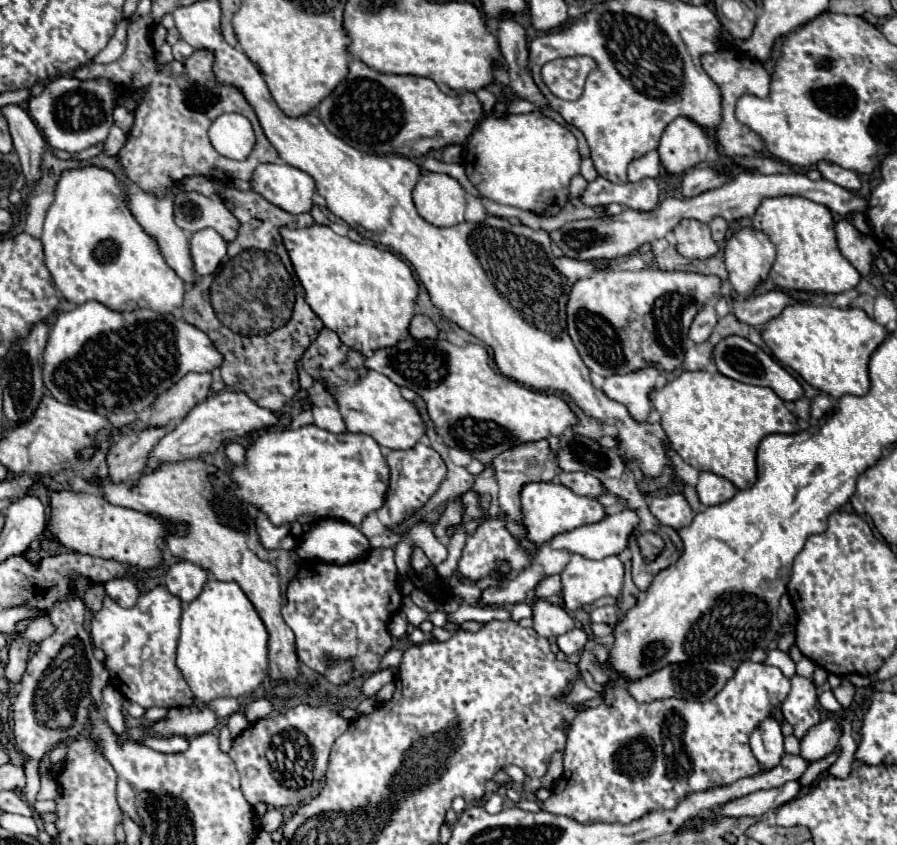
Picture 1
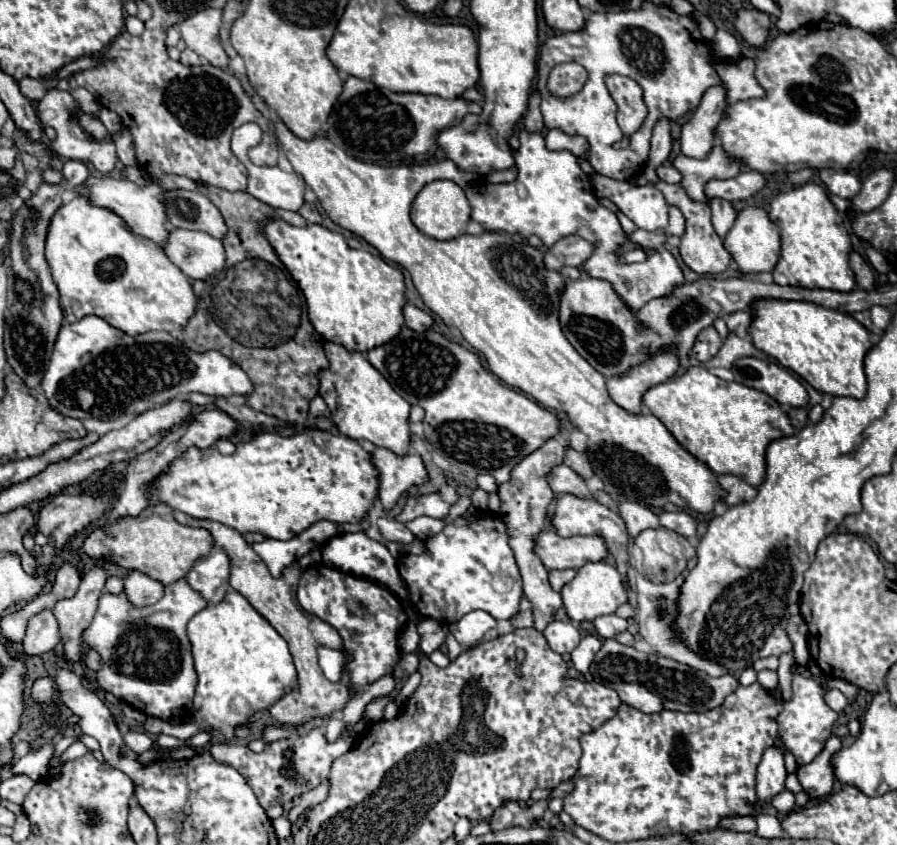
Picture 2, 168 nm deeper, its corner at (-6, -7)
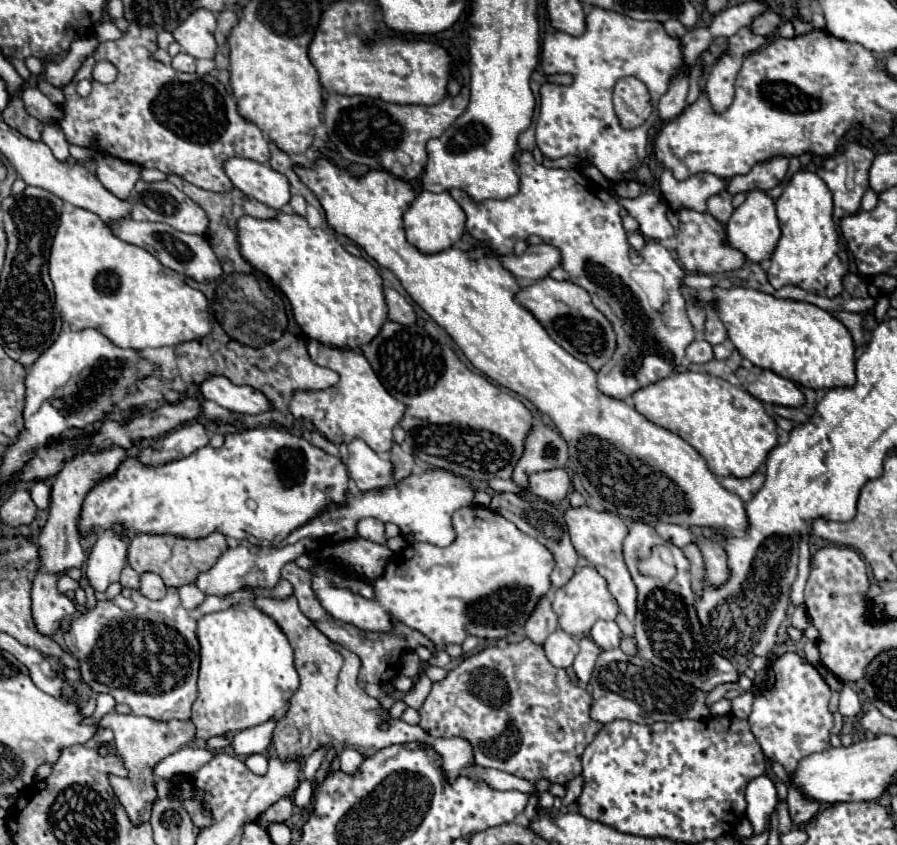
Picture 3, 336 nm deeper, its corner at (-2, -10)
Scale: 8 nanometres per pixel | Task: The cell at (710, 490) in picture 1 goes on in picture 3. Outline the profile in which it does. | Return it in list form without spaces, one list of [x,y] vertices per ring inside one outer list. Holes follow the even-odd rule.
[[[758,470],[756,474],[752,474],[752,476],[748,476],[748,478],[728,476],[728,478],[720,478],[720,484],[722,484],[726,490],[738,494],[744,502],[748,502],[748,500],[762,488],[762,484],[764,484],[764,474]]]

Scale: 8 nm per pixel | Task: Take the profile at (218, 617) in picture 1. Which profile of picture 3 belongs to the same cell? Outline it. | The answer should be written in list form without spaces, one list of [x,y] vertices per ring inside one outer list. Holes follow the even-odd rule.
[[[250,602],[236,604],[224,612],[206,614],[198,620],[200,640],[200,676],[198,676],[198,698],[192,706],[192,722],[196,724],[196,738],[208,740],[212,736],[228,734],[258,726],[278,714],[290,696],[298,690],[298,674],[294,668],[294,654],[282,628],[262,610]]]

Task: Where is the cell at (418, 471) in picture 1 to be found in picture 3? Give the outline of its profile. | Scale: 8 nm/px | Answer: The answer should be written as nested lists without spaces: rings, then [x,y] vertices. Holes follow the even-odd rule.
[[[358,438],[348,444],[346,468],[350,478],[362,492],[368,492],[372,488],[384,488],[390,484],[392,478],[390,460],[370,450],[370,446]]]

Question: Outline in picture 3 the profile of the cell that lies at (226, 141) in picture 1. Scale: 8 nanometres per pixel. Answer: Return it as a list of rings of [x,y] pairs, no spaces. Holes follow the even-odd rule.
[[[228,158],[224,162],[224,174],[230,178],[234,188],[246,196],[256,198],[268,208],[280,210],[290,202],[288,178],[268,164],[260,164],[248,158]]]

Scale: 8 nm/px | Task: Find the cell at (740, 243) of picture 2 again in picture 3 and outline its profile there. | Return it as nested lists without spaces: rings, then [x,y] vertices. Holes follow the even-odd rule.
[[[762,190],[746,192],[744,204],[734,210],[734,214],[730,216],[726,226],[728,226],[730,246],[744,252],[750,262],[760,262],[762,258],[770,258],[770,254],[774,252],[774,246],[780,238],[780,222],[776,218],[774,198],[768,192],[762,192]]]

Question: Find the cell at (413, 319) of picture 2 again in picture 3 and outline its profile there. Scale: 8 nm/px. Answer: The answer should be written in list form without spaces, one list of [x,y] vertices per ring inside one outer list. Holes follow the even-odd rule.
[[[384,288],[384,300],[388,306],[388,320],[394,320],[398,324],[414,324],[416,322],[414,308],[396,290]]]

